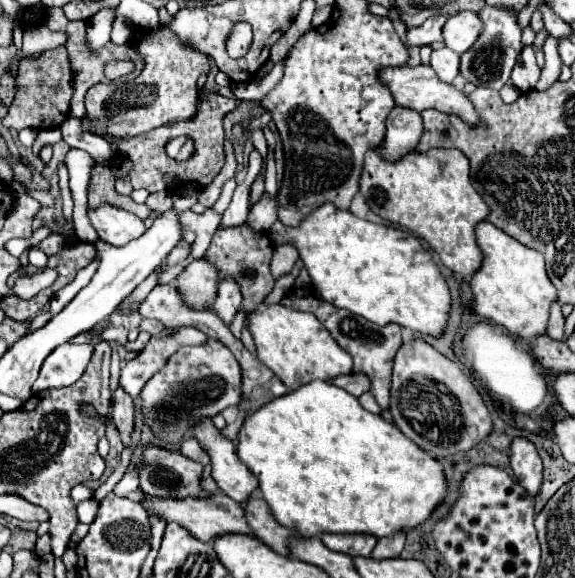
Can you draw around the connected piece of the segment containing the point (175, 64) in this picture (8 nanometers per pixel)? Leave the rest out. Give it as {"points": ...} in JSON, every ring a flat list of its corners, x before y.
{"points":[[166,27,148,33,138,45,138,49,146,65,136,79,108,85,98,83,88,91,88,117,82,119,84,129,106,129,114,137,134,137,152,131,160,125,194,117,198,105,196,81,202,73,208,73,208,57,178,41,178,37,174,37,174,33]]}

